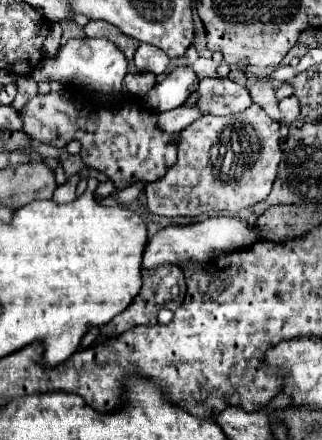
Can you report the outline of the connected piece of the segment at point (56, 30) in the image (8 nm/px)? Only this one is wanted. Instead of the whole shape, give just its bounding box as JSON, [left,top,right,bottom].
[43,22,62,57]

